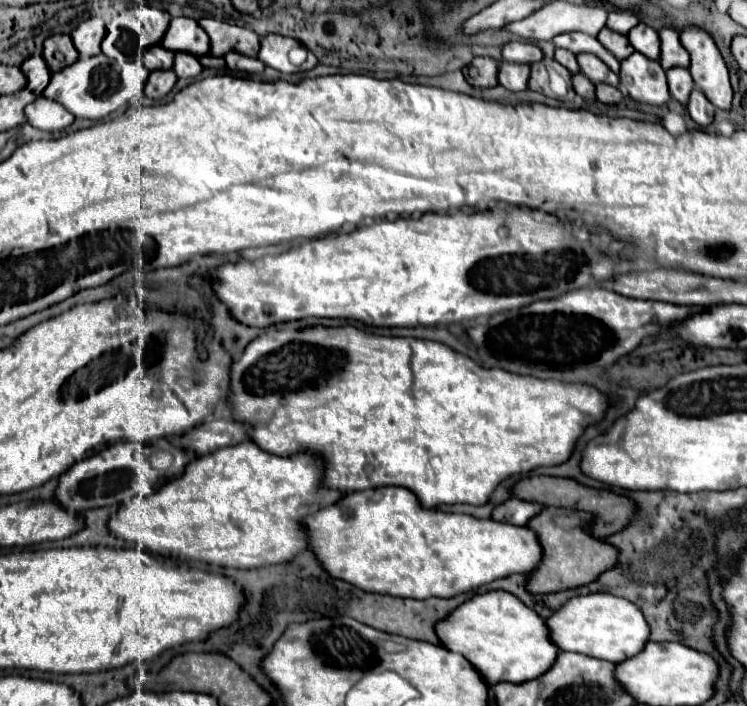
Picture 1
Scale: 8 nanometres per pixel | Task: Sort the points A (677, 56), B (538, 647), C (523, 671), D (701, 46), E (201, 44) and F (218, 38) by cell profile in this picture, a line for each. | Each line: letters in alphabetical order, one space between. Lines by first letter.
A
B C
D
E
F

